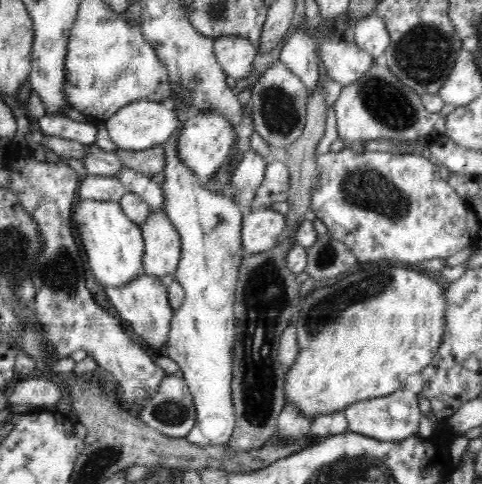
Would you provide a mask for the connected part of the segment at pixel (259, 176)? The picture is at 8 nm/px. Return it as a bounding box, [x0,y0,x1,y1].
[232,149,266,215]

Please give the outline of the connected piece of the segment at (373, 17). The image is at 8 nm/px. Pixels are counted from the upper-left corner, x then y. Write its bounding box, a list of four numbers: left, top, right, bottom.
[354,13,390,59]

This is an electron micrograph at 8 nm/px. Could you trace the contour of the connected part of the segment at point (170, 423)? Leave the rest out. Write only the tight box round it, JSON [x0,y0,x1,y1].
[137,375,196,437]

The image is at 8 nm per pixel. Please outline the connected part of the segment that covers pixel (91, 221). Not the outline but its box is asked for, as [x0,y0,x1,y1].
[72,200,144,287]

